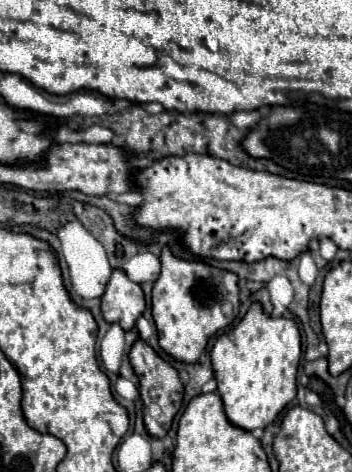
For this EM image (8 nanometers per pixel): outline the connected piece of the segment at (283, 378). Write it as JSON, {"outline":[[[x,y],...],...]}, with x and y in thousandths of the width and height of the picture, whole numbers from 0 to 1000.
{"outline":[[[719,644],[707,661],[690,669],[679,691],[662,695],[656,708],[628,708],[616,725],[599,737],[599,767],[605,767],[605,788],[616,805],[616,835],[634,847],[639,877],[651,894],[685,911],[719,915],[724,907],[753,907],[770,898],[787,877],[838,843],[844,835],[844,775],[855,758],[855,712],[844,699],[838,678],[827,674],[764,674],[741,644]]]}

